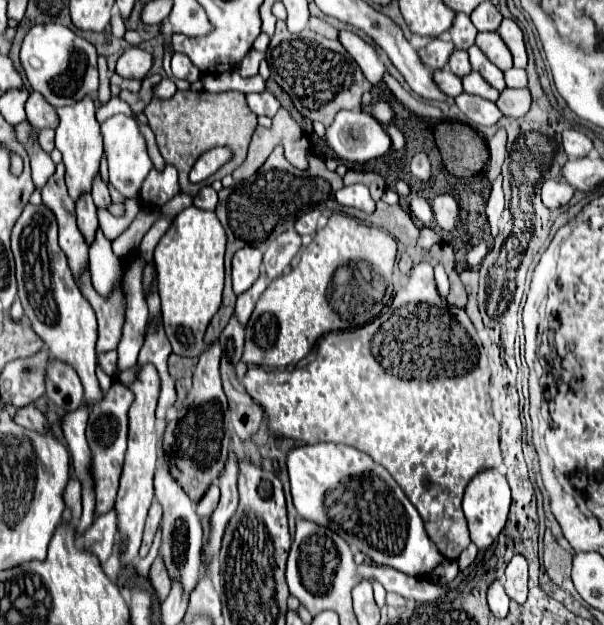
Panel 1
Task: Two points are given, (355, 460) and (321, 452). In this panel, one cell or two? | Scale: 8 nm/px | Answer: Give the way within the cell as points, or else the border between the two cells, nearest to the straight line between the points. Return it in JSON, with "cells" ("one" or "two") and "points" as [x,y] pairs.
{"cells":"one","points":[[354,455],[346,459]]}

